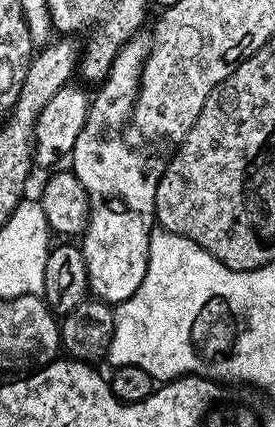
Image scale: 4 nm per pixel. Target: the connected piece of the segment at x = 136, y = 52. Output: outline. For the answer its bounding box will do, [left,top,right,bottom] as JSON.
[69,35,161,307]

